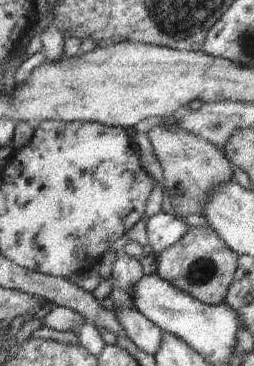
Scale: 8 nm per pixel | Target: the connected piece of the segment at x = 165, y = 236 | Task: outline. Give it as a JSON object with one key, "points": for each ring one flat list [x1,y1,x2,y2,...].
{"points":[[158,213,150,217,147,225,149,245,155,254,160,255,164,249,174,247,178,241,184,239,184,235,190,231,192,225,181,221,178,216,170,213]]}

